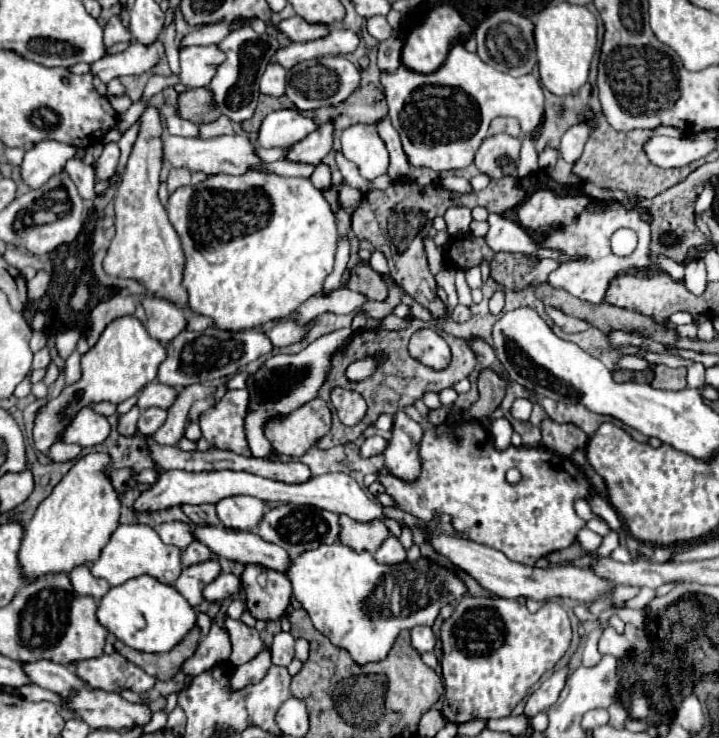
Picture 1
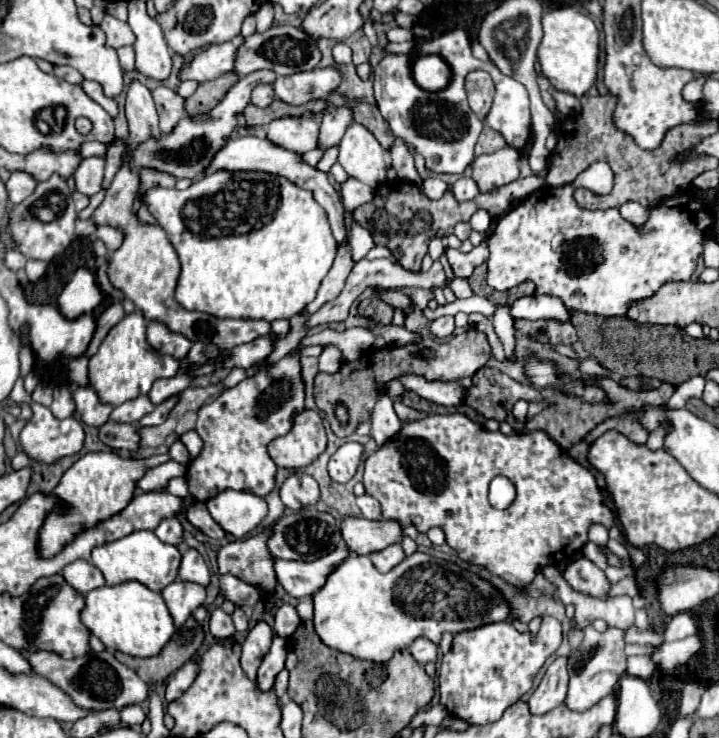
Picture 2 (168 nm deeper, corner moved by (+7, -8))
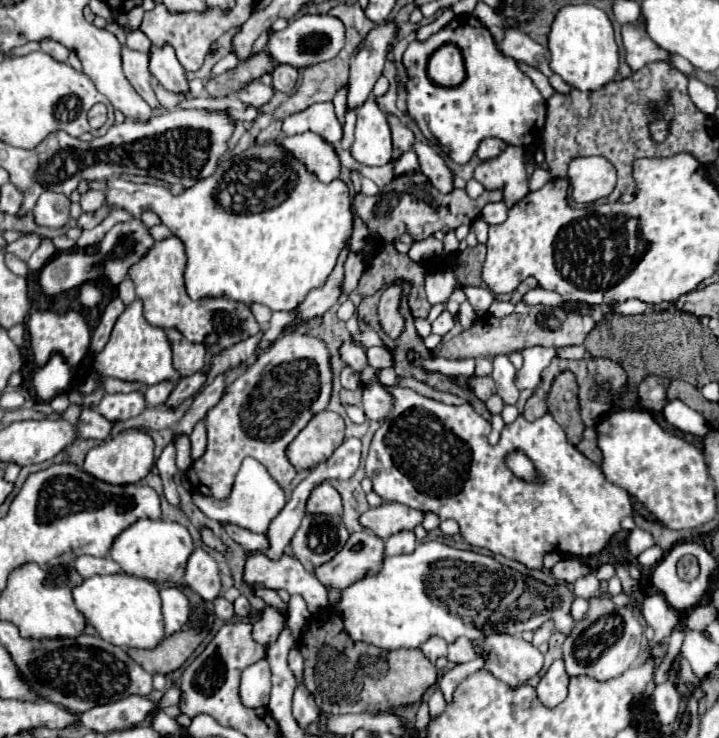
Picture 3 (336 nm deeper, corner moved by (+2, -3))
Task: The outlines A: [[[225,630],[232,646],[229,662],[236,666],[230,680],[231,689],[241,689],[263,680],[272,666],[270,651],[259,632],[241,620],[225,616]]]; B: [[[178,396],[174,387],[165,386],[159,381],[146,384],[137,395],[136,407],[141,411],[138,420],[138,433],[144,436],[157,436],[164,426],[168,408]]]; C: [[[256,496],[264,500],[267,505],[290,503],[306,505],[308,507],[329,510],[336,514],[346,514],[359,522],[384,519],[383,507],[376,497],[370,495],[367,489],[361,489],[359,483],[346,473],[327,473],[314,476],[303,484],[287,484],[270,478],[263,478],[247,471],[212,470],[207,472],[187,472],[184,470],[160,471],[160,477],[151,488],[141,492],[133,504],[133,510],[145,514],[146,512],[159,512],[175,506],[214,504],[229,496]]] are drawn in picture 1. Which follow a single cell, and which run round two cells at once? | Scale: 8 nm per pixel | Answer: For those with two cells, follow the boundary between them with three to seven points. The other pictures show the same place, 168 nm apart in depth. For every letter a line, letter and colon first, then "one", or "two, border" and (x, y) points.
A: two, border (265, 648), (263, 647), (245, 663), (240, 663), (236, 666)
B: two, border (167, 410), (162, 407), (152, 406), (141, 411)
C: one

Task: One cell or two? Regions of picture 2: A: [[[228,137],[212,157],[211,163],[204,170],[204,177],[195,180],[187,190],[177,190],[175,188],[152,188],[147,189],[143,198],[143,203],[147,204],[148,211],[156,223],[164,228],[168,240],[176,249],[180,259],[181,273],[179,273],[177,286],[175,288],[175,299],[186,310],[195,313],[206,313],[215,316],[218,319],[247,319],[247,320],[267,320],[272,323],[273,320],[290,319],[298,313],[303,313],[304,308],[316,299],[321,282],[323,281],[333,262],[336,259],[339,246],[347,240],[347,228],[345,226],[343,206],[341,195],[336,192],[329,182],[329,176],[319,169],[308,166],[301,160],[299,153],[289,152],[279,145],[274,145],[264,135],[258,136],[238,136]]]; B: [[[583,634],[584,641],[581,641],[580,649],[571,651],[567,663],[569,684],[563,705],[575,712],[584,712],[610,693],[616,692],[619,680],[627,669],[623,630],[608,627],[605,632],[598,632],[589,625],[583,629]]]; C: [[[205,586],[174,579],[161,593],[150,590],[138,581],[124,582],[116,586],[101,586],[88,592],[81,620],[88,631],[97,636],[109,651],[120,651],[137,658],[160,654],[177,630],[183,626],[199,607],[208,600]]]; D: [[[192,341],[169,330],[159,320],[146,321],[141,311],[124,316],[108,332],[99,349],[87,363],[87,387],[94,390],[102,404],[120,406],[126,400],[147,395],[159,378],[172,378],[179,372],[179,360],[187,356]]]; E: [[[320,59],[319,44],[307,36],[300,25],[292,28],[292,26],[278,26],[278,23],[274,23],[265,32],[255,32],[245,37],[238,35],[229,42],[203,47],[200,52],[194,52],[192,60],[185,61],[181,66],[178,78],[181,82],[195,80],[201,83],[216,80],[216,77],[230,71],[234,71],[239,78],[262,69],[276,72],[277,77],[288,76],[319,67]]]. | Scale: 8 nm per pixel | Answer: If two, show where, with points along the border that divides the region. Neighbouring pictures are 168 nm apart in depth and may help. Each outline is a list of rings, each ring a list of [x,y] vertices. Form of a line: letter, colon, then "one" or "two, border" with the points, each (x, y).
A: two, border (204, 175), (225, 169), (264, 171), (286, 177), (311, 193), (325, 212), (338, 246)
B: one
C: two, border (161, 593), (161, 597), (176, 627)
D: two, border (147, 321), (145, 327), (147, 342), (158, 351), (169, 354), (178, 360)
E: two, border (243, 37), (242, 42), (235, 50), (233, 70)

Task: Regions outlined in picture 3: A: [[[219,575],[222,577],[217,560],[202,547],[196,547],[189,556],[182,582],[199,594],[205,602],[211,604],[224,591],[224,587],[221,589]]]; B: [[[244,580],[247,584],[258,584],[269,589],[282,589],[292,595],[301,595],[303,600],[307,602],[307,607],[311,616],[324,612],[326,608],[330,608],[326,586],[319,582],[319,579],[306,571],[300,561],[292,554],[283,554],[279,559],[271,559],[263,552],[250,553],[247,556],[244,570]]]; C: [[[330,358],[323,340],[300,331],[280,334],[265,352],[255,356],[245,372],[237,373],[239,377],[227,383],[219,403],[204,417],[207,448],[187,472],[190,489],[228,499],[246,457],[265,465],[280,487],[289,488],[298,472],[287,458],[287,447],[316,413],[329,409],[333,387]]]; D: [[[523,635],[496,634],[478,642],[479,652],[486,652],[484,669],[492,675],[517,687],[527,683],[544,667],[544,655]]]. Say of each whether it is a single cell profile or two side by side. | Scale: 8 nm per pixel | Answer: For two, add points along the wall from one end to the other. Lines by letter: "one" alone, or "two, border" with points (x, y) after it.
A: one
B: one
C: one
D: one

